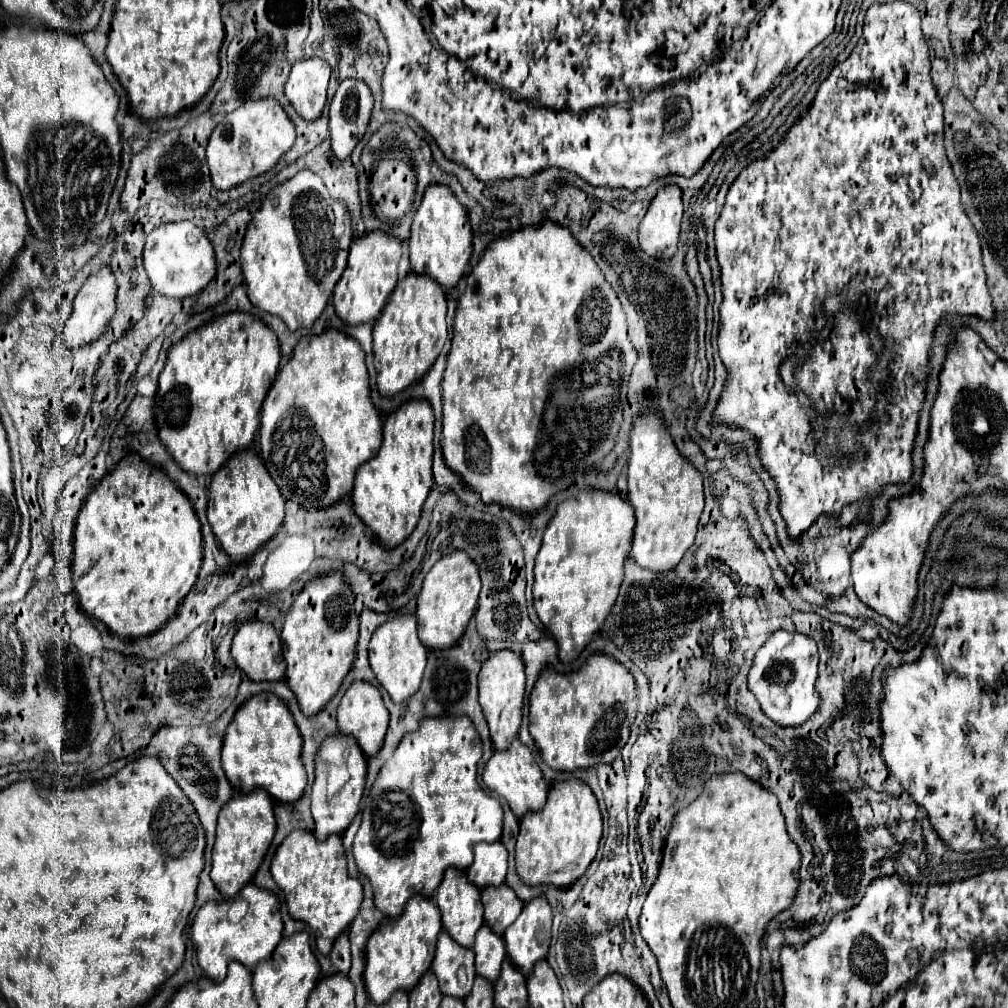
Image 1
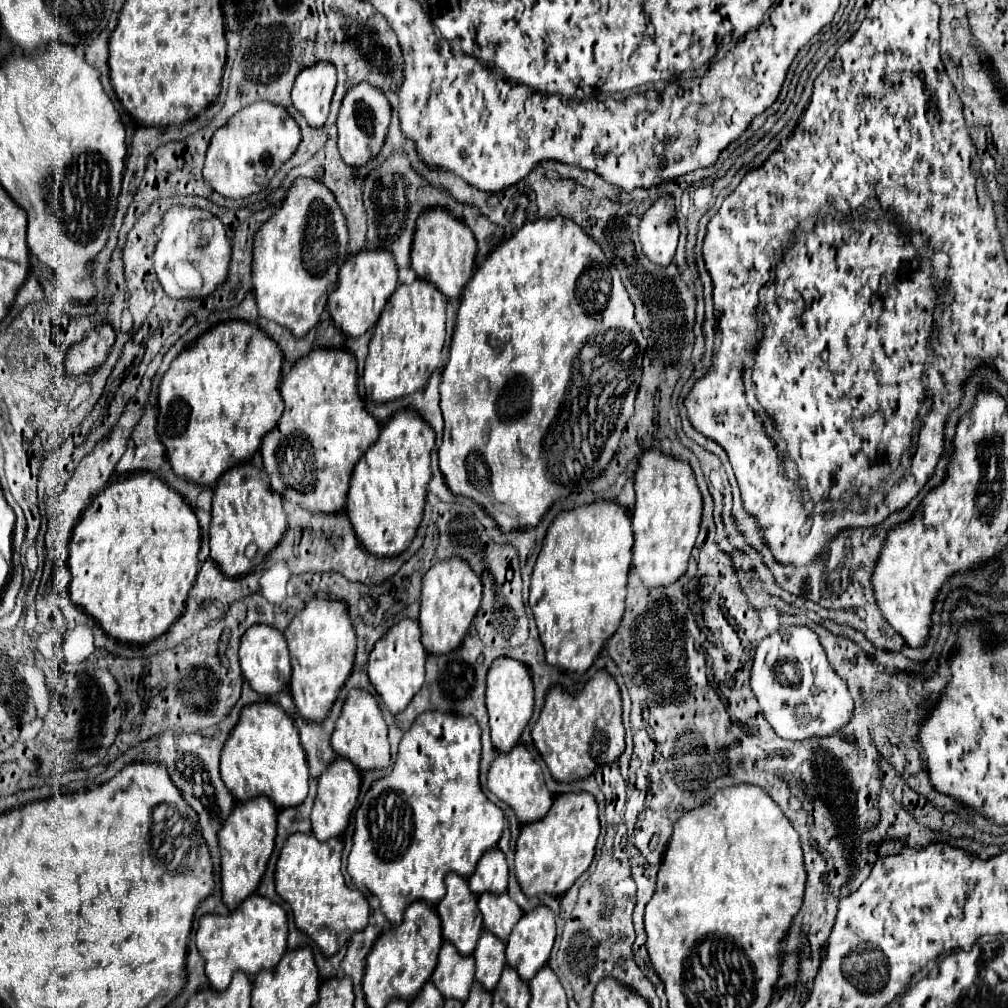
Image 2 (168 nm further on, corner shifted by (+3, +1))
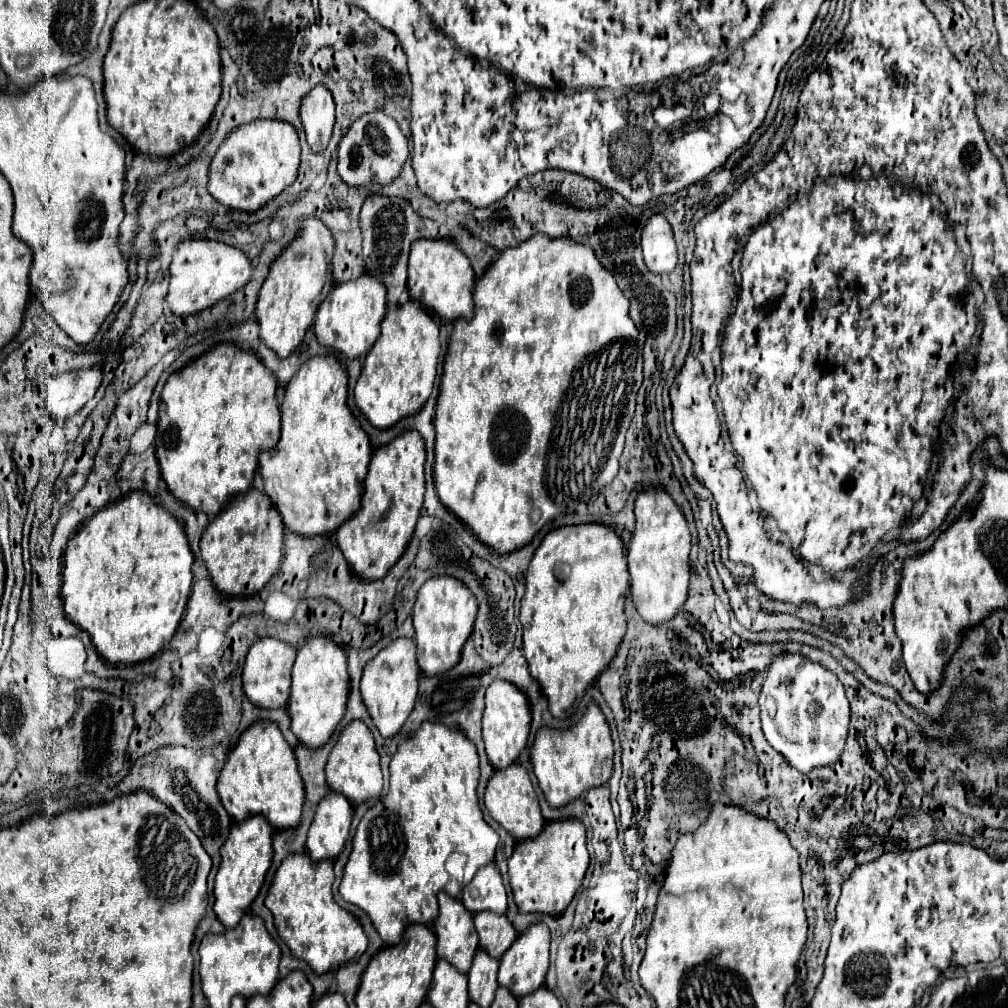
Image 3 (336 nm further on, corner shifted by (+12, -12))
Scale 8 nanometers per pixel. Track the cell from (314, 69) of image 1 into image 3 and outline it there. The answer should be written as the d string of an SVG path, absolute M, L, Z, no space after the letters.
M316 85L300 103L300 121L312 151L322 151L334 127L334 101L326 85Z

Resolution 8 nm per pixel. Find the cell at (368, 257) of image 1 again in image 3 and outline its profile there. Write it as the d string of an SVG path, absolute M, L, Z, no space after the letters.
M364 273L364 275L360 275L360 279L356 279L352 283L340 283L340 285L332 287L332 291L328 293L328 299L324 299L324 303L320 303L320 311L316 313L314 333L316 333L316 339L320 345L332 347L332 349L344 353L348 359L362 357L376 343L376 339L380 335L380 321L384 315L386 315L386 287L376 277Z

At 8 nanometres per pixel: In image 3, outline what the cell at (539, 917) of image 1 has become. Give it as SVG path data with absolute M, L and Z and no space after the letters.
M534 923L528 931L522 931L512 947L500 957L498 983L508 987L516 997L530 995L544 983L544 975L548 971L548 947L550 947L550 931L542 923Z

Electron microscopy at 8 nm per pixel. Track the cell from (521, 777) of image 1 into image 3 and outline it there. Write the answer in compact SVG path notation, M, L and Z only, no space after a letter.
M512 763L510 767L492 773L492 779L488 779L488 785L484 791L484 805L492 815L492 819L498 821L518 841L536 837L544 829L544 817L540 813L538 795L532 787L532 781L526 769L518 763Z

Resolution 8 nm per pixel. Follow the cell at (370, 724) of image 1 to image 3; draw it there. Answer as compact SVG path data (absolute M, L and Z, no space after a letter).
M352 721L350 725L342 729L326 763L326 781L330 789L340 791L354 805L364 803L370 797L378 797L378 793L382 791L384 781L382 781L382 771L380 771L380 755L376 751L370 729L362 721Z

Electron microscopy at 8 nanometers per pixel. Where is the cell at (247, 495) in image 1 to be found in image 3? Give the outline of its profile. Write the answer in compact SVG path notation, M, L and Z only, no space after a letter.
M248 489L244 495L236 495L206 527L200 539L202 561L210 573L210 579L218 593L224 597L256 595L270 577L278 571L282 559L284 523L266 493Z

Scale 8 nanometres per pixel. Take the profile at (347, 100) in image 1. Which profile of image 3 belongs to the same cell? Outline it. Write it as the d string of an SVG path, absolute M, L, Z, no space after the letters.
M382 111L366 113L348 131L338 143L338 175L350 187L368 185L368 183L388 183L402 169L408 155L408 141L398 129L398 123L384 115Z

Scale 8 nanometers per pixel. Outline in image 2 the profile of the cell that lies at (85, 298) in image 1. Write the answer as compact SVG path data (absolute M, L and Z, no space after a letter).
M105 324L97 336L89 336L69 350L65 360L65 372L73 378L93 374L107 360L113 342L115 332L109 324Z

